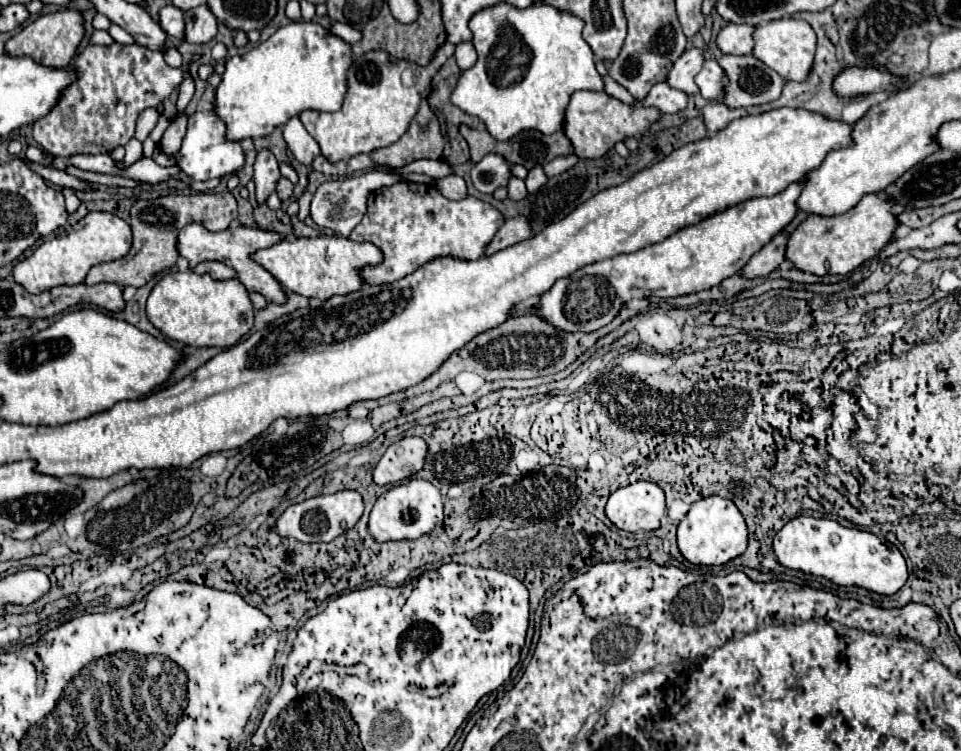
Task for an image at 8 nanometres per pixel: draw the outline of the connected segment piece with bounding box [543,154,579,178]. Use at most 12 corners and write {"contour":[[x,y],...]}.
{"contour":[[555,158],[543,166],[549,178],[571,168],[579,158]]}

